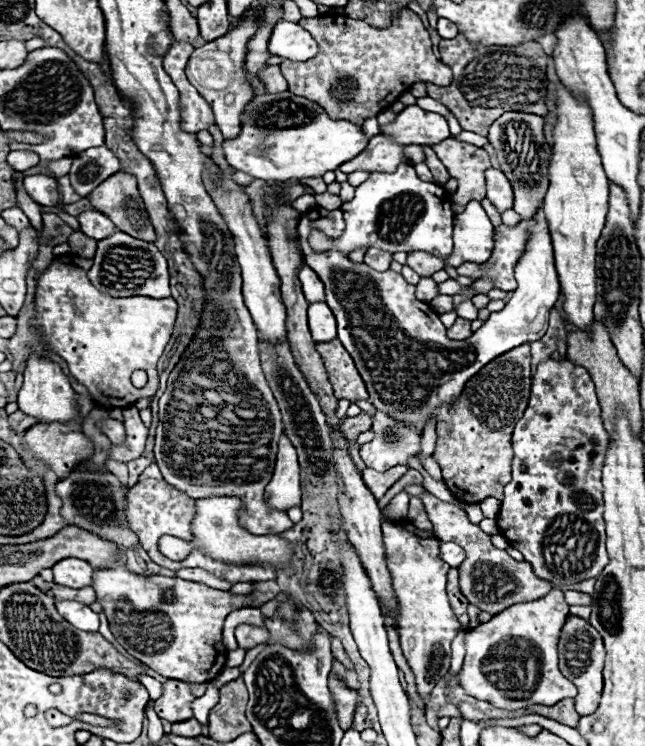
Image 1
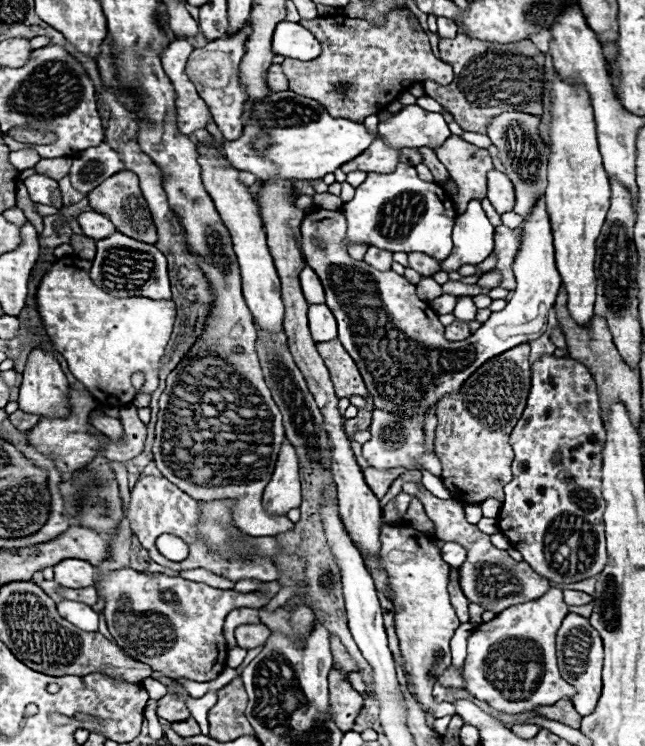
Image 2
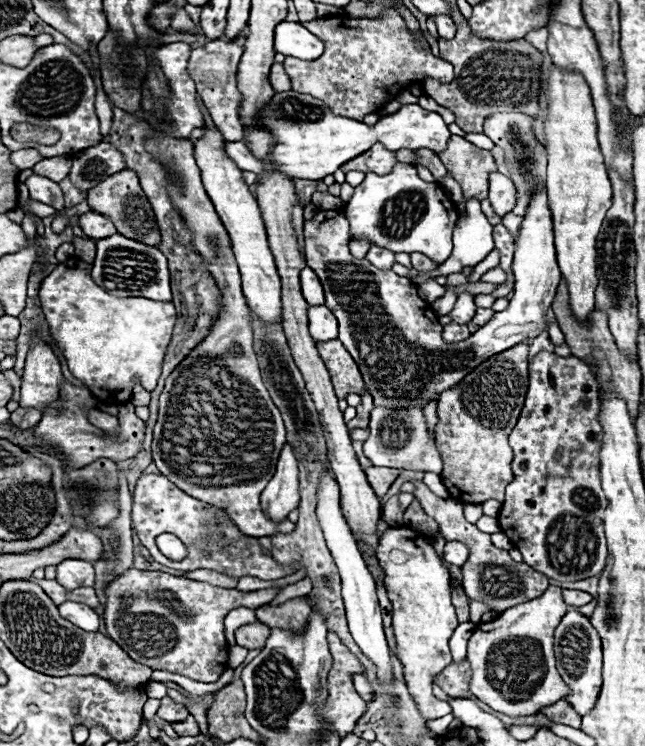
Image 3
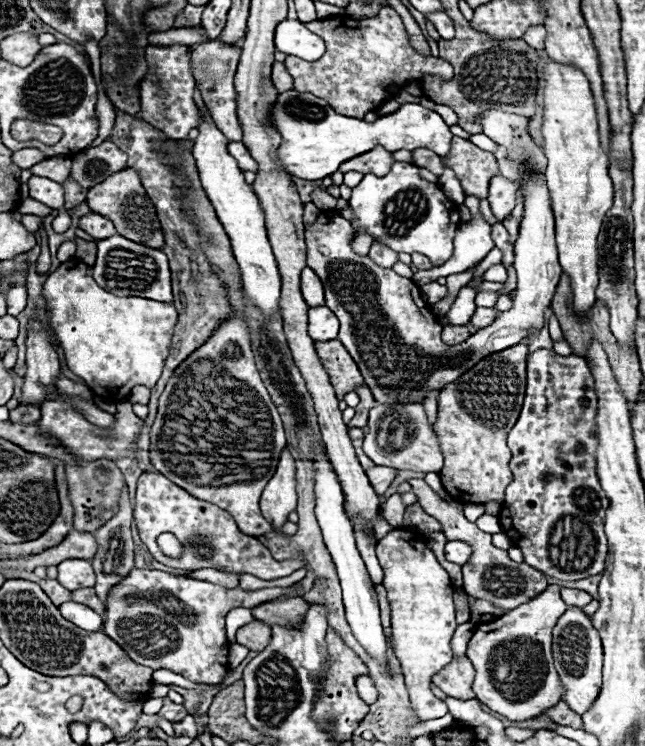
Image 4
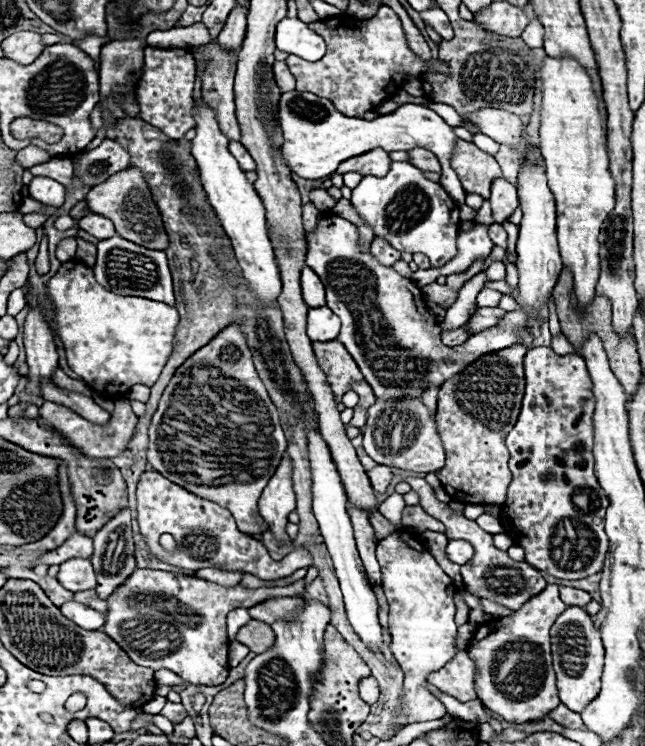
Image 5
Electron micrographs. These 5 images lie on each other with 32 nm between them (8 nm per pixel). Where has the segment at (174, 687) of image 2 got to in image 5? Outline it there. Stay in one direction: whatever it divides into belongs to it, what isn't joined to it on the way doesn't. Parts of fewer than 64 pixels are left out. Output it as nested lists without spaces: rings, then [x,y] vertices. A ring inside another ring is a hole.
[[[166,702],[162,712],[160,712],[164,718],[168,718],[170,722],[182,722],[182,718],[186,718],[186,710],[182,704],[174,704],[174,702]]]

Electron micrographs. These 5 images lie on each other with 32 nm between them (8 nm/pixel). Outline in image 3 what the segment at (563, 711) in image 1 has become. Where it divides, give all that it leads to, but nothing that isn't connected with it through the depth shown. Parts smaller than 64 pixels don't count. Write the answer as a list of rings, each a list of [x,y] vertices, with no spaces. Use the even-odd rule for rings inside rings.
[[[558,700],[554,706],[542,708],[540,714],[548,716],[552,722],[560,722],[560,724],[566,724],[566,726],[572,726],[572,728],[578,728],[580,720],[582,720],[582,716],[578,716],[578,712],[566,700]]]

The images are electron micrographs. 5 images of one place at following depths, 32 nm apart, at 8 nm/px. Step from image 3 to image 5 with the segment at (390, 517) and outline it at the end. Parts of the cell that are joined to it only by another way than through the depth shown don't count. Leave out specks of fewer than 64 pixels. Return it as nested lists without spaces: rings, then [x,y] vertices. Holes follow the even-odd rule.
[[[390,494],[380,506],[378,506],[378,510],[380,510],[380,514],[384,516],[384,518],[388,518],[394,526],[398,526],[398,522],[402,520],[402,510],[404,510],[404,498],[402,498],[402,494]]]

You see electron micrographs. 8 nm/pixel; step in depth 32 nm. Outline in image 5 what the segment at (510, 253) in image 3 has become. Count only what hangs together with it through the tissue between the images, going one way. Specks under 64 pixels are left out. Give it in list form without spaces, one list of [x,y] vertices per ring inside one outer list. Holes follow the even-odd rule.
[[[492,224],[492,226],[490,226],[490,238],[492,238],[492,242],[494,242],[496,246],[502,246],[502,248],[506,250],[506,258],[512,262],[512,256],[510,256],[510,252],[508,252],[508,234],[506,234],[506,230],[502,228],[502,224]]]

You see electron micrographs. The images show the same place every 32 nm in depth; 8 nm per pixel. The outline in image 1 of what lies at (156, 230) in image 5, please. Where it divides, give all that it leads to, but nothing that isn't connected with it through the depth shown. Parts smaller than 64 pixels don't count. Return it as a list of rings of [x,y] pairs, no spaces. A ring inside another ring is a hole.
[[[126,172],[112,174],[88,198],[96,210],[106,214],[116,224],[118,230],[146,242],[156,240],[134,176]]]

